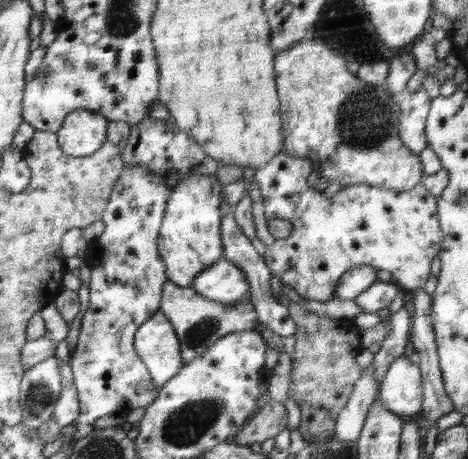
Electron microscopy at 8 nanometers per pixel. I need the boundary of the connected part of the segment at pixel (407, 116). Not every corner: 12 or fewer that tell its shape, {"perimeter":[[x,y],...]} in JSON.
{"perimeter":[[425,89],[400,98],[398,135],[414,155],[428,146],[432,99]]}

